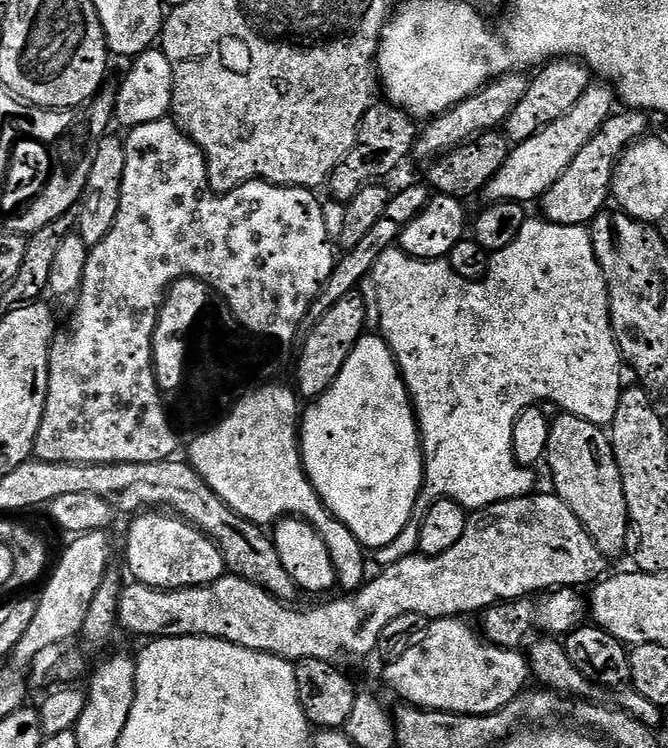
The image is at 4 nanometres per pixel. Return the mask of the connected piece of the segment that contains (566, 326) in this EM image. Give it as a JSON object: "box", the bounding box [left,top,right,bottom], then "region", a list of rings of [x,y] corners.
{"box":[371,218,622,566],"region":[[[543,218],[525,219],[522,230],[518,230],[518,238],[514,238],[510,246],[491,253],[488,275],[483,280],[458,278],[458,274],[454,274],[452,267],[445,261],[415,260],[407,256],[405,252],[401,252],[399,247],[393,246],[386,249],[378,258],[378,262],[372,268],[371,280],[377,288],[378,306],[381,308],[379,331],[384,341],[390,346],[396,364],[400,367],[400,376],[404,380],[404,385],[408,387],[412,407],[416,409],[416,420],[420,424],[420,443],[424,446],[424,491],[420,493],[418,502],[412,511],[413,520],[408,523],[406,530],[402,530],[402,534],[398,534],[398,538],[394,538],[394,542],[390,542],[390,546],[377,548],[374,552],[377,565],[387,566],[417,551],[420,521],[426,518],[426,510],[430,510],[435,500],[441,498],[453,500],[466,510],[479,510],[489,508],[491,504],[527,496],[537,487],[535,486],[535,471],[532,468],[521,468],[514,458],[512,449],[514,422],[518,414],[522,414],[527,408],[533,407],[537,402],[544,402],[540,400],[549,400],[550,403],[557,404],[564,412],[573,412],[575,416],[581,416],[601,426],[611,425],[614,414],[618,410],[618,398],[622,388],[622,383],[620,384],[622,357],[612,333],[612,315],[608,309],[608,287],[602,270],[598,266],[598,258],[594,254],[592,233],[584,226],[551,224]]]}

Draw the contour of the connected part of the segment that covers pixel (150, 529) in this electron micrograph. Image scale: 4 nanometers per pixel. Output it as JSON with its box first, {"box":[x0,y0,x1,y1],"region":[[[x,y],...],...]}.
{"box":[124,510,225,588],"region":[[[145,510],[133,520],[136,521],[128,528],[128,545],[124,552],[128,558],[128,568],[132,571],[131,579],[135,583],[151,588],[201,588],[203,584],[212,584],[225,575],[224,559],[215,542],[179,516],[164,510]]]}

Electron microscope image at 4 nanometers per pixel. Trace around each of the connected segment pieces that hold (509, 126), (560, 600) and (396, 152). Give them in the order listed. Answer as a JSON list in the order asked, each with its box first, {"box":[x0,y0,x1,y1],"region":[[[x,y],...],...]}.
[{"box":[502,58,594,142],"region":[[[561,58],[545,63],[539,69],[540,72],[528,81],[528,89],[522,94],[522,100],[514,106],[514,110],[509,114],[508,119],[503,123],[502,128],[509,141],[519,142],[538,134],[550,122],[562,118],[586,94],[589,84],[593,83],[594,76],[587,64],[575,58]]]},{"box":[482,588,586,649],"region":[[[558,588],[543,594],[533,595],[522,600],[503,600],[484,609],[482,619],[484,628],[482,635],[489,644],[496,644],[499,648],[519,649],[523,640],[533,638],[564,638],[577,626],[583,625],[586,620],[586,600],[580,597],[581,593],[574,588]]]},{"box":[326,102,418,202],"region":[[[387,102],[373,103],[360,123],[354,146],[350,154],[332,172],[326,192],[333,201],[347,202],[354,198],[368,184],[383,181],[404,159],[413,155],[418,139],[417,121],[400,108]]]}]

